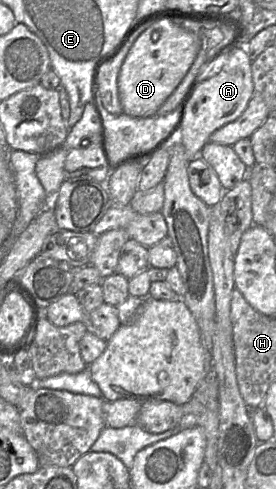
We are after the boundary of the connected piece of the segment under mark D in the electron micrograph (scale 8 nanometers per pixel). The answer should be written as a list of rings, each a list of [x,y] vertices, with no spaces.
[[[155,17],[145,28],[129,50],[118,76],[123,113],[135,118],[152,117],[157,113],[183,80],[200,50],[199,38],[177,25],[174,19]]]

